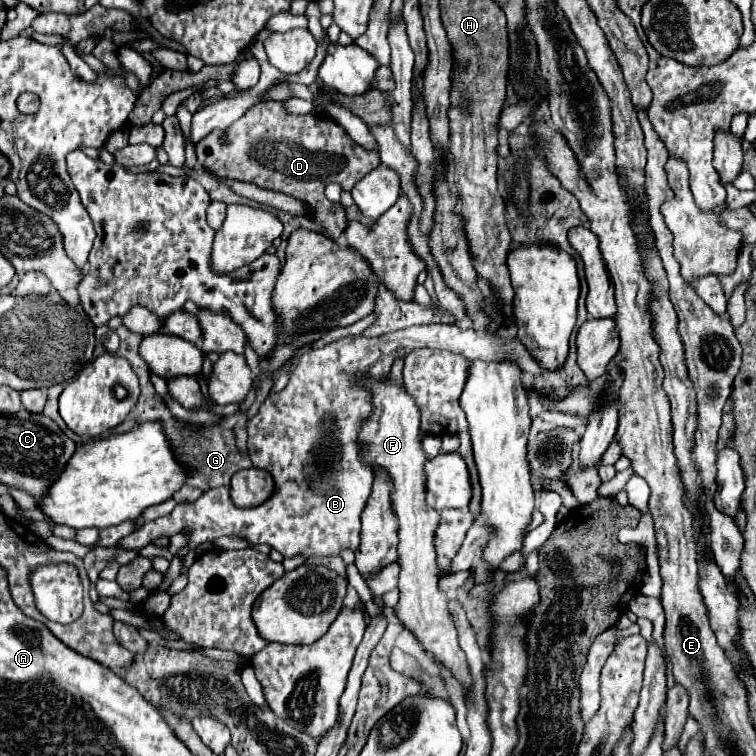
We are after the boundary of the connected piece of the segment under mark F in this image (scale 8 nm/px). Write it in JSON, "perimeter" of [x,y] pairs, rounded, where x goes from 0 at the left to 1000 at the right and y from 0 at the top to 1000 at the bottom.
{"perimeter":[[[511,501],[503,504],[487,504],[487,512],[495,520],[495,546],[484,557],[484,562],[476,570],[476,586],[479,586],[479,607],[484,607],[489,615],[503,615],[513,620],[513,628],[521,639],[519,649],[519,665],[526,679],[529,700],[526,700],[526,745],[532,750],[529,755],[529,795],[524,800],[524,811],[534,829],[548,835],[553,848],[561,853],[563,861],[569,861],[577,874],[582,874],[595,890],[608,901],[608,906],[616,911],[622,906],[622,890],[616,880],[616,869],[611,858],[606,856],[603,832],[593,811],[593,790],[590,784],[579,782],[579,758],[577,750],[577,734],[574,734],[574,702],[579,697],[579,679],[563,668],[561,663],[561,612],[563,602],[556,591],[556,544],[537,522],[534,512],[516,509]]]}

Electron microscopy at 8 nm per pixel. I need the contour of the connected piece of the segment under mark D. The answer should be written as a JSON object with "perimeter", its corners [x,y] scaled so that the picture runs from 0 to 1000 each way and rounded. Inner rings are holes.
{"perimeter":[[[349,134],[333,147],[325,147],[320,157],[302,168],[304,189],[291,192],[291,173],[278,173],[259,189],[262,216],[280,224],[288,234],[310,239],[328,239],[349,250],[370,253],[392,263],[407,266],[415,274],[418,292],[429,298],[439,316],[458,306],[460,290],[455,274],[437,269],[429,261],[429,247],[437,239],[447,239],[455,253],[463,253],[471,239],[503,218],[503,197],[484,197],[474,192],[450,163],[423,152],[378,152],[373,136]]]}

